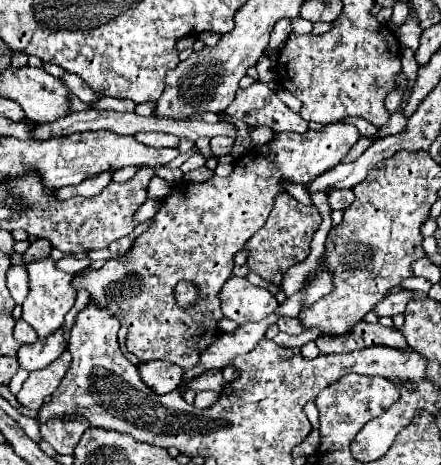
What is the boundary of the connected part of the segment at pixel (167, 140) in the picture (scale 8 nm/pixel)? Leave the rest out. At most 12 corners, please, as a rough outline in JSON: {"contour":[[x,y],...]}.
{"contour":[[137,133],[135,137],[149,147],[177,147],[177,135]]}

